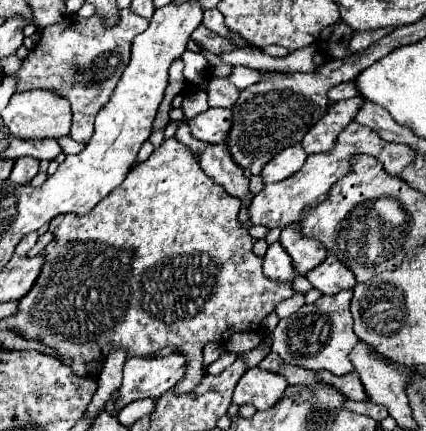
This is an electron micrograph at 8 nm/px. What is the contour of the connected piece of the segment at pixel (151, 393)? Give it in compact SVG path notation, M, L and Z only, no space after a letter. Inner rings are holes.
M177 352L165 358L127 358L115 410L123 410L139 398L159 398L181 380L183 372L185 358Z

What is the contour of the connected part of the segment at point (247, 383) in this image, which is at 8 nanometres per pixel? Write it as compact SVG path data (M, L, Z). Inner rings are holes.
M249 368L235 386L233 404L253 404L257 410L269 410L275 402L279 402L285 388L285 376L261 368Z

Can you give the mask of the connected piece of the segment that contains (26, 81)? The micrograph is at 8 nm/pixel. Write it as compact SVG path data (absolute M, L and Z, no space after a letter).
M127 8L121 10L121 24L117 24L117 28L105 28L97 14L91 18L81 18L77 14L65 16L59 24L41 32L41 40L21 62L21 68L15 74L17 92L41 88L67 98L73 110L73 140L89 142L95 114L109 102L119 76L129 64L131 40L147 26L147 18L137 16Z

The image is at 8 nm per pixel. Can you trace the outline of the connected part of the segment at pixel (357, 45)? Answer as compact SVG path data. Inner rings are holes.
M381 28L381 30L375 30L375 32L355 32L353 38L347 42L347 50L349 52L359 52L359 50L365 50L369 44L377 42L379 38L383 38L385 34L389 34L393 28Z

